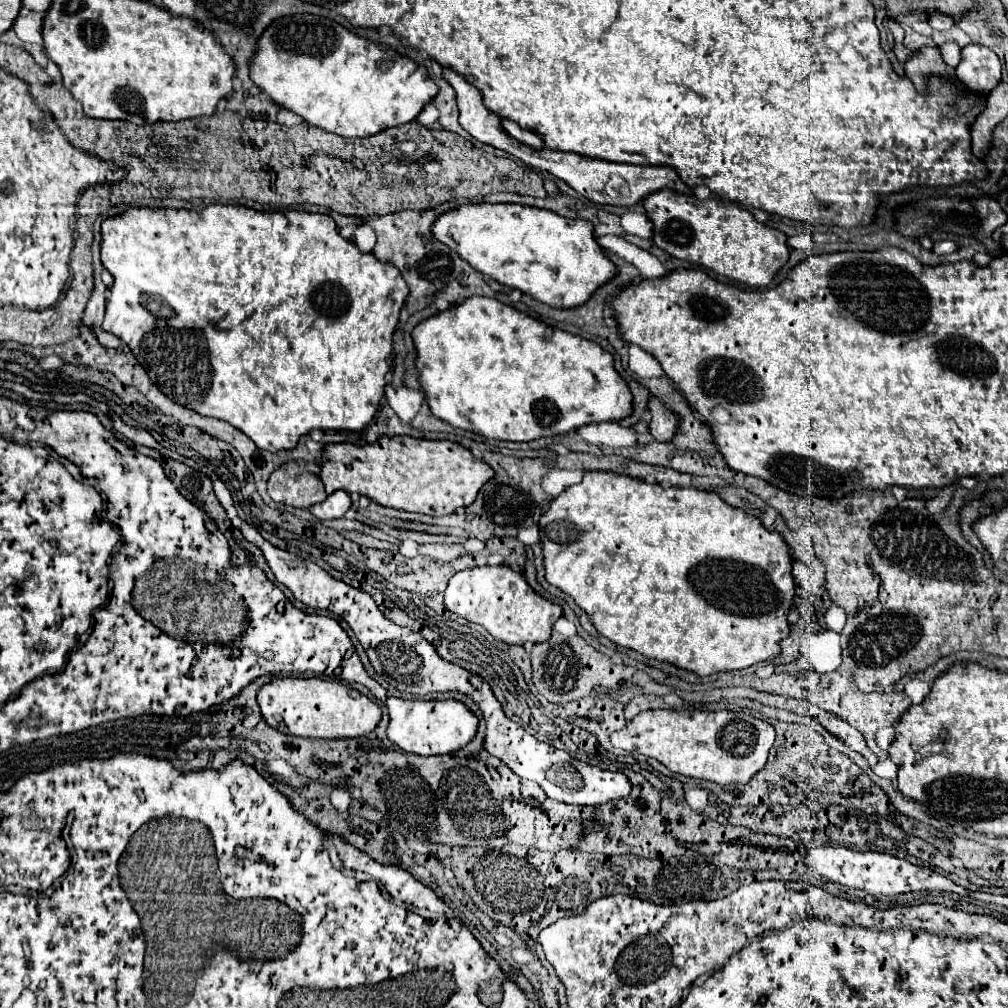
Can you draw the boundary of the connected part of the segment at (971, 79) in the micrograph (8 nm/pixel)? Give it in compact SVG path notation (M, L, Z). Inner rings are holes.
M968 45L962 49L956 77L966 83L970 91L988 95L1002 79L1002 65L994 51L982 45Z

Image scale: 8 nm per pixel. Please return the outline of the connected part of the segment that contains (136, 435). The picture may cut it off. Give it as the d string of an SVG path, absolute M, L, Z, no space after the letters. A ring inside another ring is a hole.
M129 426L129 431L122 431L122 434L136 445L158 449L161 454L166 451L166 449L164 449L164 447L162 447L162 445L160 445L160 443L158 443L158 441L145 429Z

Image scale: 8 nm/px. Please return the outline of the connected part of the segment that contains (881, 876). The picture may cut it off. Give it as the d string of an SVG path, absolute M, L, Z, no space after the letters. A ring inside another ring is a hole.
M818 847L812 849L810 855L806 857L806 863L820 873L822 877L836 881L840 885L846 887L854 887L854 889L862 889L870 895L904 895L904 893L912 893L912 891L952 891L956 893L956 883L938 875L938 873L930 873L930 875L922 875L918 873L918 865L912 865L904 859L898 859L894 855L886 855L886 853L860 853L860 851L852 851L846 847Z

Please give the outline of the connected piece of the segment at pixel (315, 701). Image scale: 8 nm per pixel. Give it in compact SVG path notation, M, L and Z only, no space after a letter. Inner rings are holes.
M274 677L272 683L264 685L258 691L258 705L262 711L264 721L274 727L280 733L286 735L294 735L294 737L304 737L304 739L358 739L358 737L366 737L368 733L372 733L378 723L380 723L380 707L366 695L362 695L360 691L356 691L350 685L340 685L340 683L330 683L330 681L322 681L322 679L280 679Z

